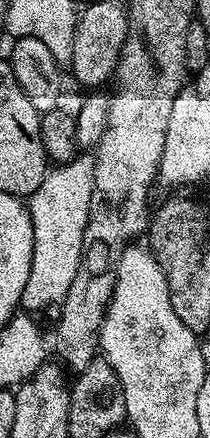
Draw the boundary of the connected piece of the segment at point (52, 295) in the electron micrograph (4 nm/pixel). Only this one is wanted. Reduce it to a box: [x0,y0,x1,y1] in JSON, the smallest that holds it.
[20,155,95,311]

